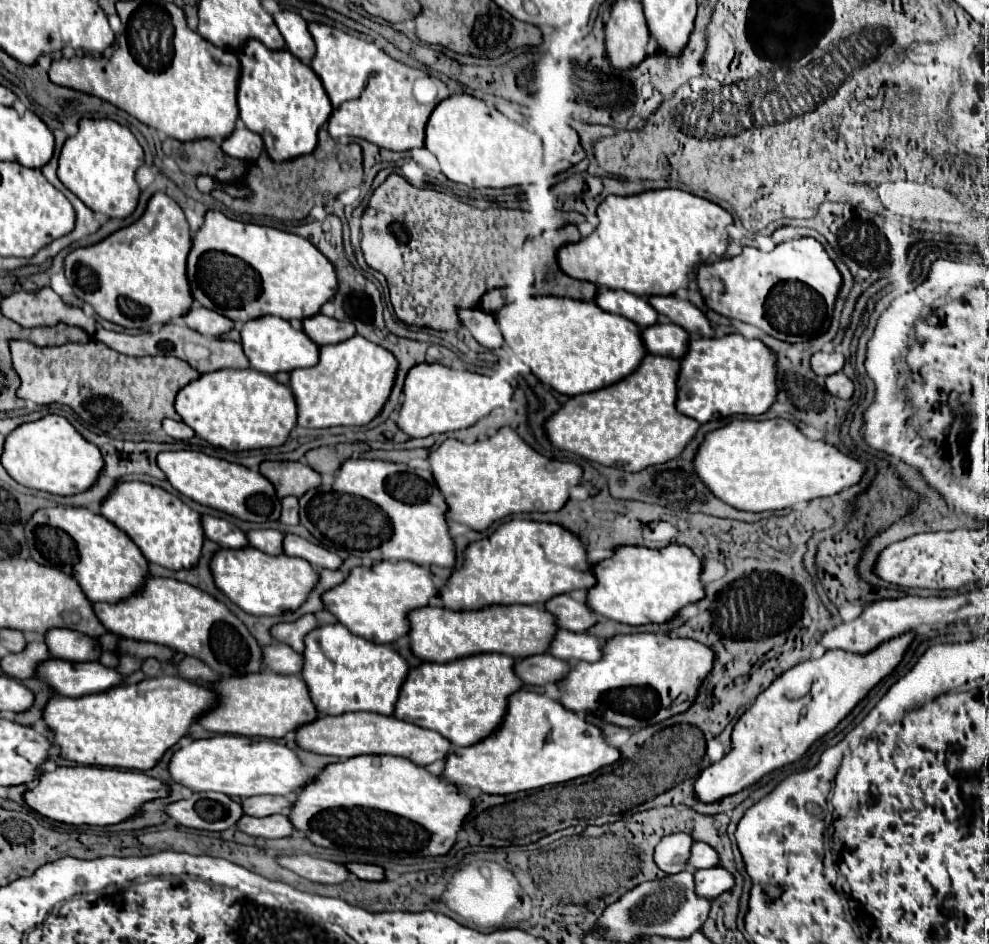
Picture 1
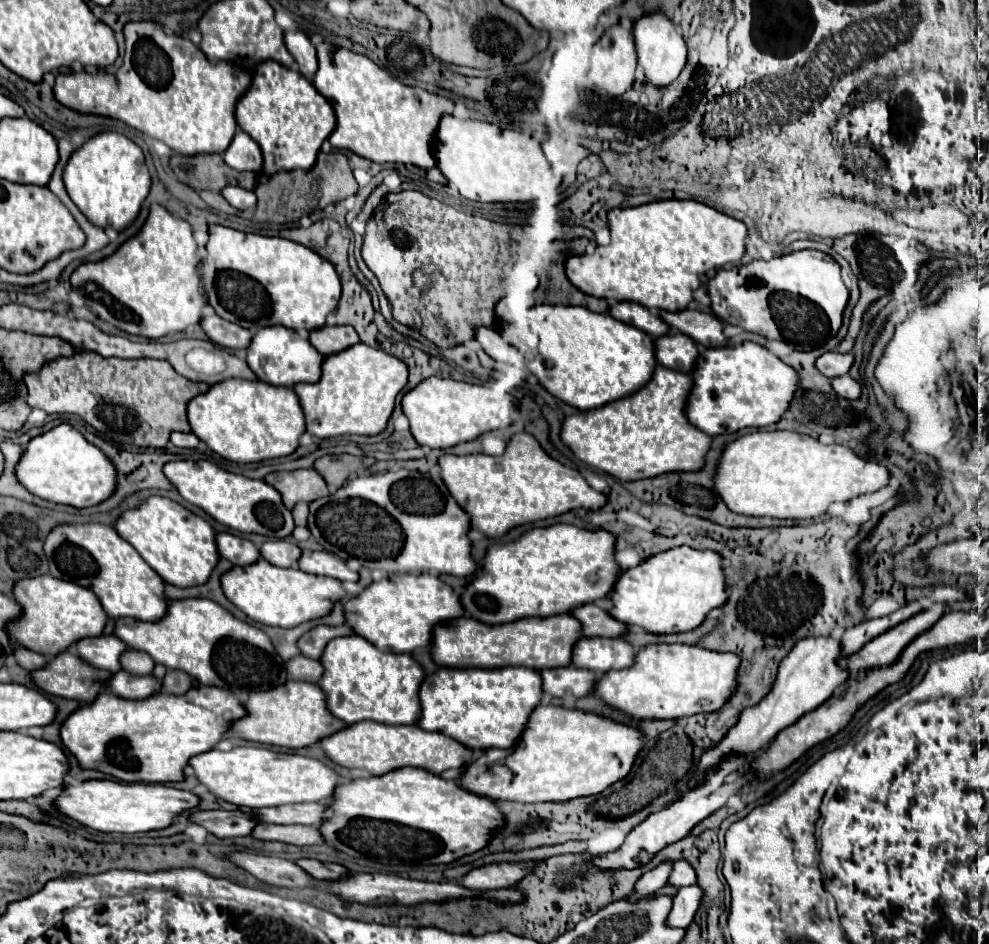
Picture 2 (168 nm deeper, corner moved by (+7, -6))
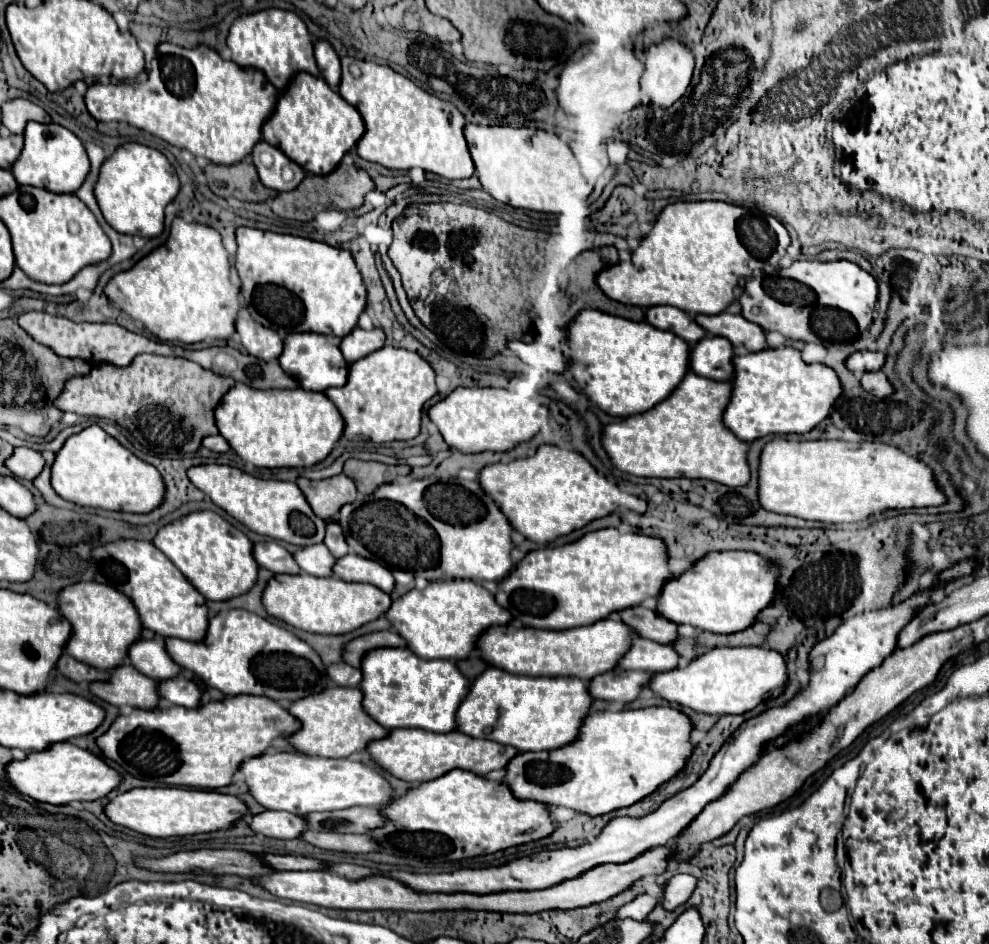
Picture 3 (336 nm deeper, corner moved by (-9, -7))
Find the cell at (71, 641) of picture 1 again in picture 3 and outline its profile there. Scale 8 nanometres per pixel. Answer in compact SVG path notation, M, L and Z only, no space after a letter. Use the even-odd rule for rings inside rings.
M154 636L152 640L136 640L134 644L130 644L128 660L138 668L138 672L152 680L168 680L178 676L180 666L172 662L168 652L164 650L166 648L160 636Z

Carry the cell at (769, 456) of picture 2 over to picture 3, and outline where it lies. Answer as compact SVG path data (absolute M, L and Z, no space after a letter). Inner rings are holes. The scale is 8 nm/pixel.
M774 438L770 440L758 464L758 496L760 506L768 508L768 512L790 514L804 520L818 522L860 522L876 512L888 508L922 508L922 506L940 506L946 502L944 494L936 488L932 470L918 462L914 456L904 454L902 450L882 444L882 442L844 442L844 440L786 440Z

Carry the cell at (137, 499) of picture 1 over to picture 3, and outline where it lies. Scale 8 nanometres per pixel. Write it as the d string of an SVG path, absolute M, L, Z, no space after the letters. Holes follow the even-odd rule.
M210 510L190 512L162 526L152 544L172 560L172 564L194 584L206 600L228 600L252 588L258 574L258 564L252 558L250 538L234 528L228 520Z

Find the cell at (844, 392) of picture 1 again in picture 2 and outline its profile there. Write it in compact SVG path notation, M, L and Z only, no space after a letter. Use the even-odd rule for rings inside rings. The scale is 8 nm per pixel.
M840 375L836 379L832 379L832 387L836 389L838 395L844 395L846 399L858 399L860 397L860 383L856 379L852 379L850 375Z

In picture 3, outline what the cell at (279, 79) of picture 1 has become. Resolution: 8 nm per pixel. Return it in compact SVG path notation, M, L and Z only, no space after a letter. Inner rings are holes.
M308 72L292 76L284 92L280 92L274 112L262 126L264 140L282 150L308 174L330 174L362 134L364 122L360 112L342 100L342 96L334 92L324 78Z

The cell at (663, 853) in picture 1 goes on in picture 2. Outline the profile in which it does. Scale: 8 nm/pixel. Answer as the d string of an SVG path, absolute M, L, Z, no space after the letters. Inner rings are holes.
M662 863L662 865L658 865L656 869L644 873L644 875L636 881L634 891L632 891L628 897L624 897L624 899L626 899L628 903L638 903L638 901L654 895L660 887L666 885L666 881L668 881L668 871L672 871L672 865L670 865L670 863Z

